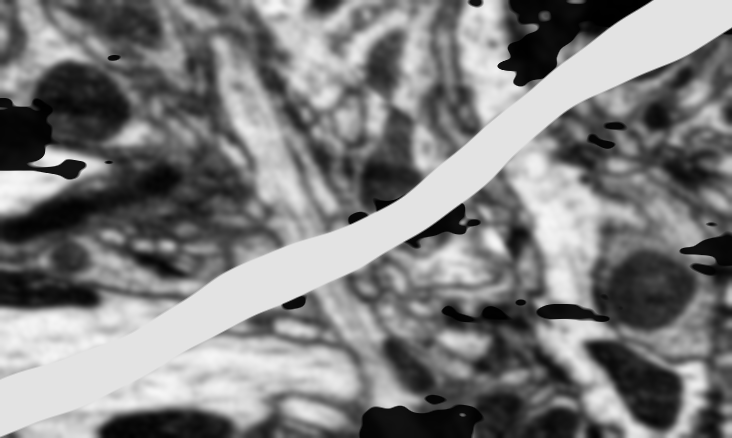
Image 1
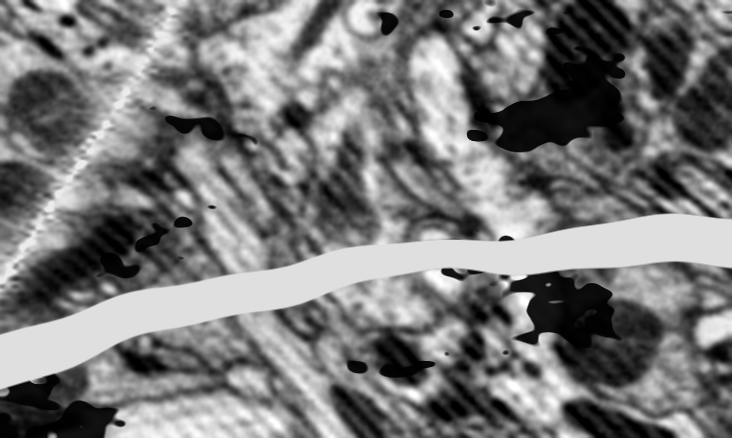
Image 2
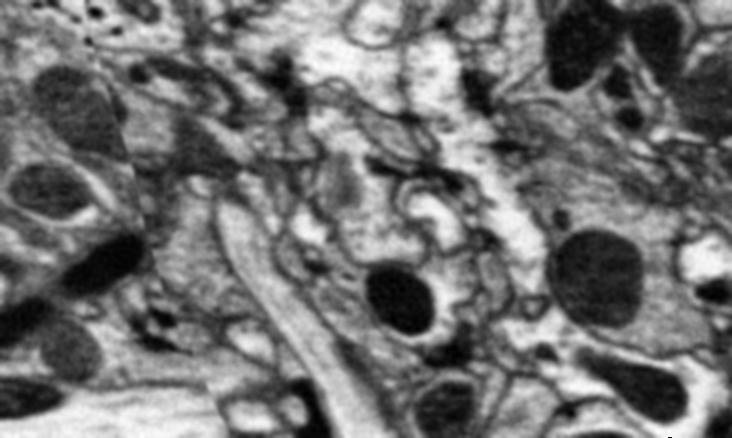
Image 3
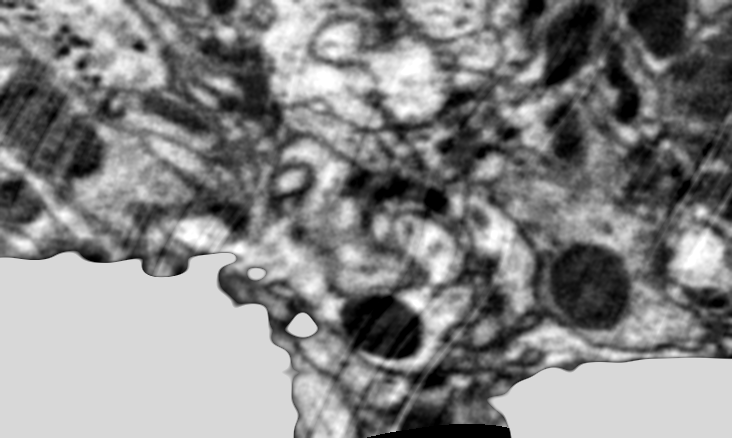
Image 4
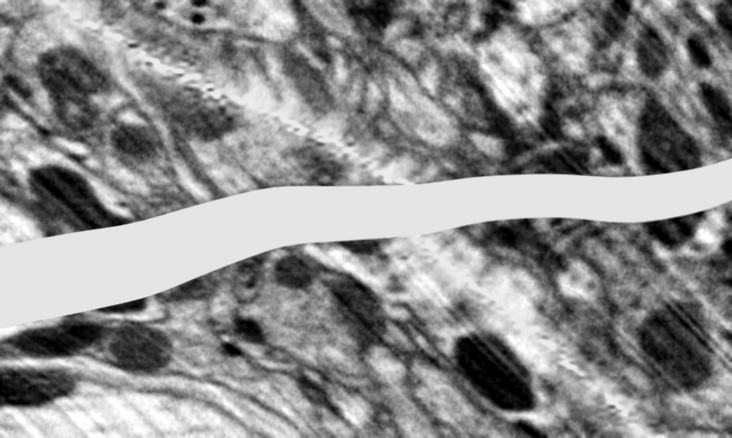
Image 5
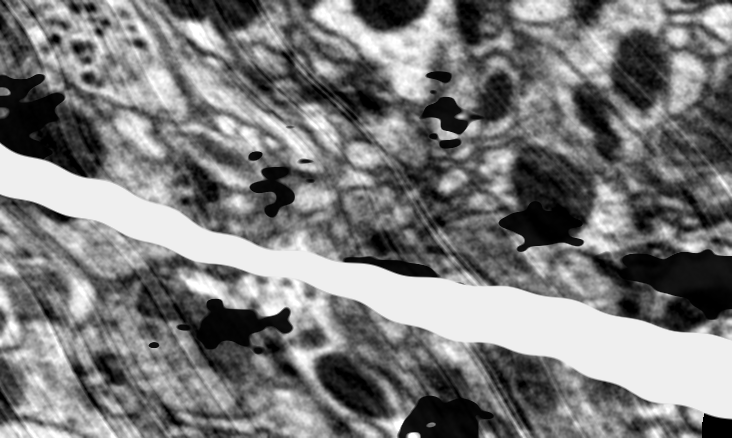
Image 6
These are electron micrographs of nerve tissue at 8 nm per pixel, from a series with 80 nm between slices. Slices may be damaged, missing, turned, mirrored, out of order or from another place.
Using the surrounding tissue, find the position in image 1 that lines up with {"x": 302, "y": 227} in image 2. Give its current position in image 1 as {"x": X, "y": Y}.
{"x": 358, "y": 205}

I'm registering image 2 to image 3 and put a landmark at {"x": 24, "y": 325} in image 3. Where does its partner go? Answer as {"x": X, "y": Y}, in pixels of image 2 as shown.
{"x": 10, "y": 304}

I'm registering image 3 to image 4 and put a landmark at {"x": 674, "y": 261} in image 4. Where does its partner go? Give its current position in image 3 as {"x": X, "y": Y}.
{"x": 687, "y": 255}

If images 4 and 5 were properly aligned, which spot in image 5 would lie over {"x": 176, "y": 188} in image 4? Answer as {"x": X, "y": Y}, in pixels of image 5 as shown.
{"x": 290, "y": 161}

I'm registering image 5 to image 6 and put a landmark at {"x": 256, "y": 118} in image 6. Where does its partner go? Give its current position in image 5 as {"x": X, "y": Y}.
{"x": 370, "y": 55}

